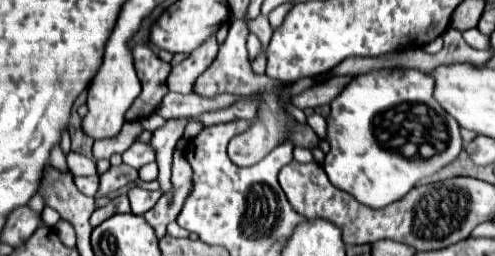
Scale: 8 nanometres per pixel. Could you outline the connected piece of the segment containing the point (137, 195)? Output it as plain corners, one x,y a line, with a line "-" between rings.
133,186
129,190
129,200
131,200
133,214
145,214
147,210
151,210
157,204
159,198
161,198
159,190
149,192
149,190
143,190
143,188
137,188
137,186

